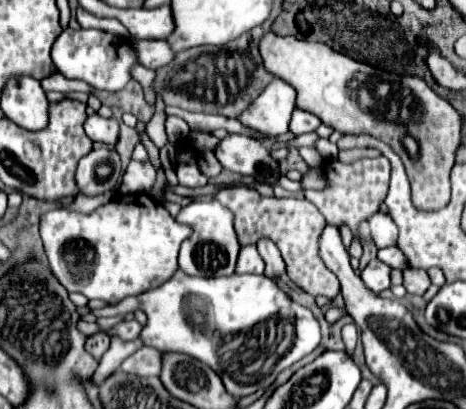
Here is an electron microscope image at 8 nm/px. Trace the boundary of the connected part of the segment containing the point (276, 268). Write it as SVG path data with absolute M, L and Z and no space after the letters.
M263 238L263 240L259 240L257 250L259 250L259 254L261 254L263 262L265 262L265 272L263 274L267 278L271 278L271 280L281 278L281 274L285 272L285 262L283 262L279 250L275 248L275 244L271 240Z

